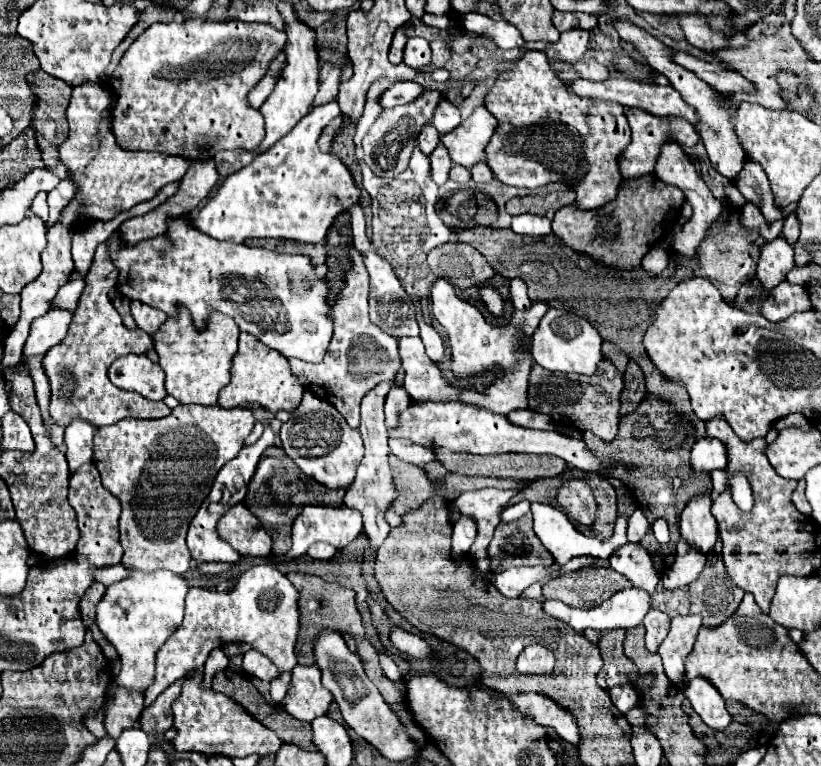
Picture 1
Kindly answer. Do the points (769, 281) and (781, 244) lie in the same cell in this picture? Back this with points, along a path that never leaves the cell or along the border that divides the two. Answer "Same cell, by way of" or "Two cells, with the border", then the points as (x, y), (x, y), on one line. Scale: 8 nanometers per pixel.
Same cell, by way of (781, 264)

